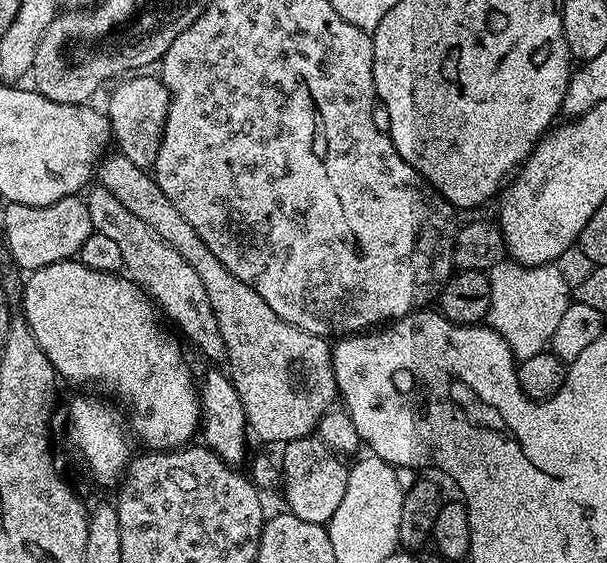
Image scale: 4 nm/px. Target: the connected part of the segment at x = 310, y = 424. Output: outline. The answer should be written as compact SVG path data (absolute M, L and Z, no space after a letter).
M107 153L97 164L97 183L113 193L133 217L145 221L161 241L173 245L173 249L193 265L197 277L201 277L227 350L225 363L231 366L229 378L241 397L241 405L245 405L250 434L263 443L276 445L308 438L318 428L321 417L337 403L332 344L324 336L289 325L269 309L261 293L249 289L245 281L237 281L237 277L209 253L209 245L197 237L197 229L181 217L173 201L161 193L161 185L157 185L150 170L133 165L124 155Z

